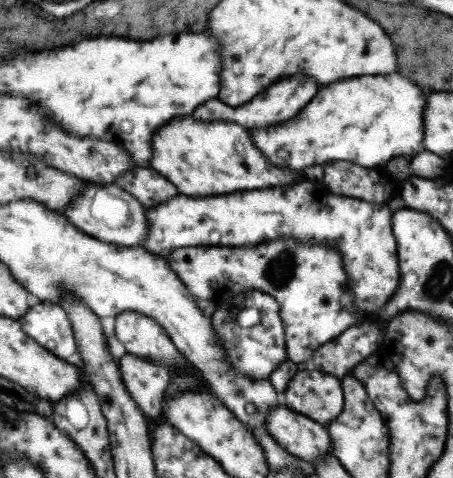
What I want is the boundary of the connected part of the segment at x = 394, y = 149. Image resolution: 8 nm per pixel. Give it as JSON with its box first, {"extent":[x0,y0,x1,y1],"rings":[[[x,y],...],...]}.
{"extent":[251,71,429,170],"rings":[[[396,71],[381,75],[363,75],[341,79],[341,81],[329,83],[327,87],[319,89],[321,95],[313,99],[297,113],[297,119],[289,119],[289,123],[283,123],[279,127],[267,127],[257,129],[251,135],[255,137],[257,147],[261,147],[263,155],[269,159],[269,163],[275,165],[287,165],[295,170],[301,170],[309,165],[323,165],[325,161],[351,161],[361,167],[382,169],[387,159],[395,157],[407,157],[411,159],[415,154],[423,150],[423,107],[425,97],[429,93],[426,87],[419,87],[413,80],[405,79]]]}

